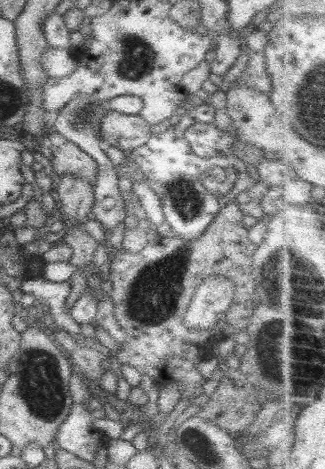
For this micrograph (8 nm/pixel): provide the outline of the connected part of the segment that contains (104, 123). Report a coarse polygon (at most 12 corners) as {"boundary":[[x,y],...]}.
{"boundary":[[111,106],[100,119],[100,139],[125,153],[150,138],[140,114]]}

